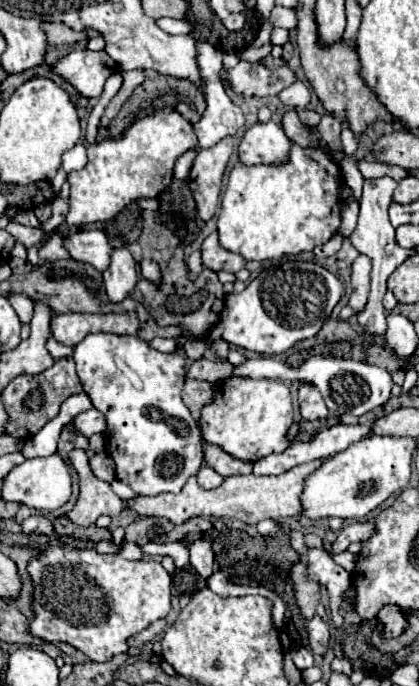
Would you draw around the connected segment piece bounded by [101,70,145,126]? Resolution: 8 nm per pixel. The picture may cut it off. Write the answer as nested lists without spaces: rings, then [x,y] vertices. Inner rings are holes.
[[[127,70],[127,72],[121,72],[123,74],[123,86],[121,86],[121,90],[117,92],[117,96],[111,100],[111,104],[107,106],[107,110],[105,110],[105,114],[103,114],[103,118],[101,118],[101,126],[107,126],[113,118],[115,118],[115,114],[119,112],[119,108],[121,108],[121,104],[131,96],[131,92],[145,80],[145,76],[143,76],[143,72],[141,70]]]

